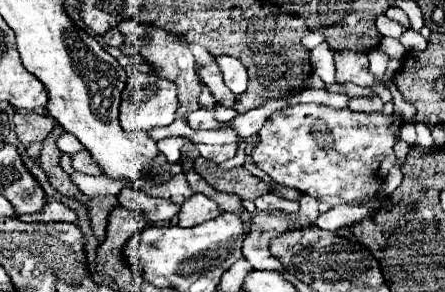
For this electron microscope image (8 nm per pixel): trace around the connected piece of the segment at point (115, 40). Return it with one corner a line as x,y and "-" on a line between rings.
117,27
109,29
109,31
103,35
103,41
105,41
105,45
111,45
111,47
121,47
121,45
125,43
125,39
121,37
121,33
119,33

